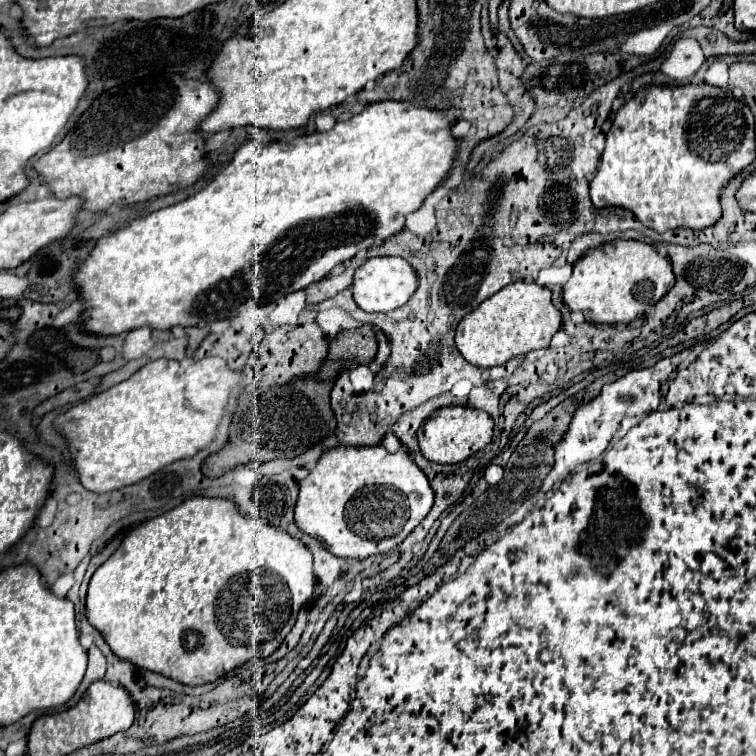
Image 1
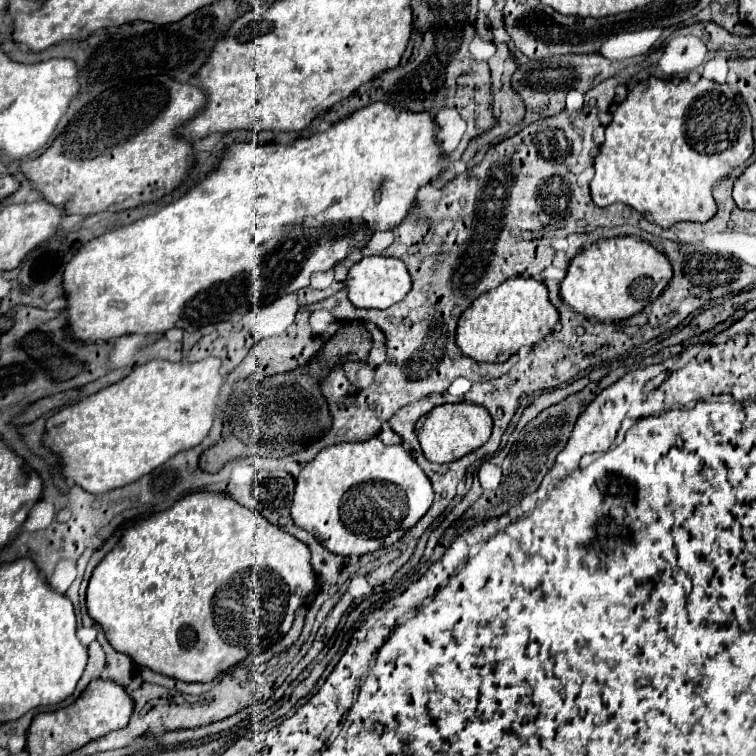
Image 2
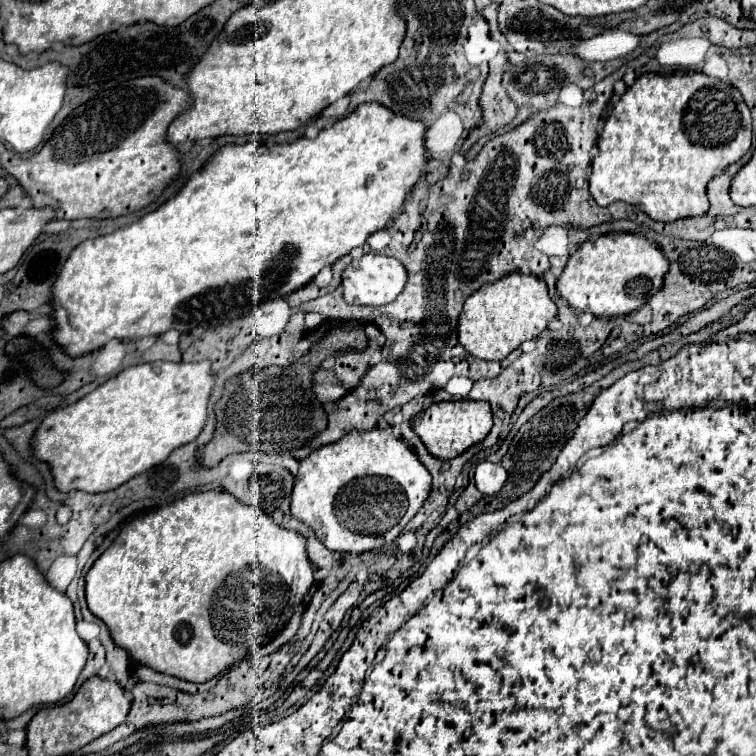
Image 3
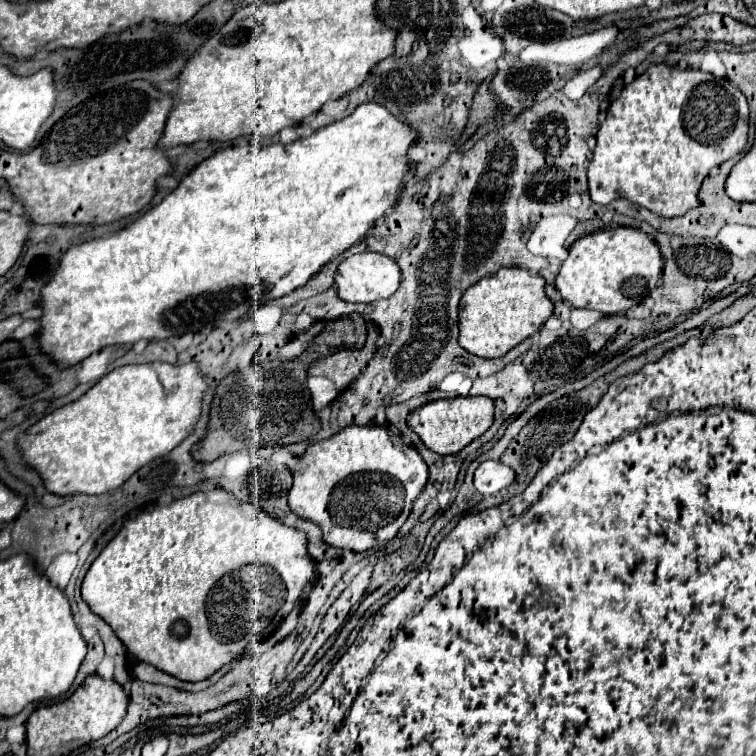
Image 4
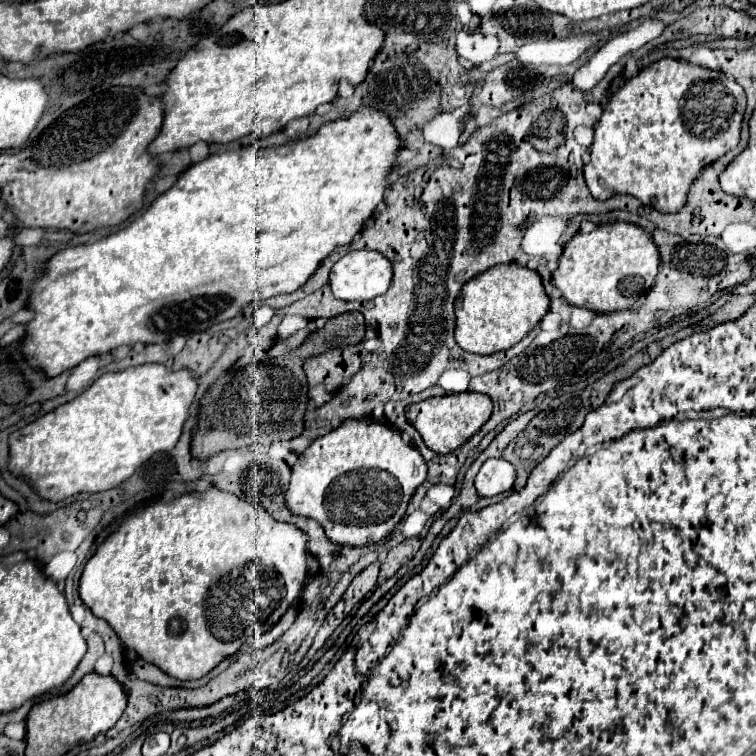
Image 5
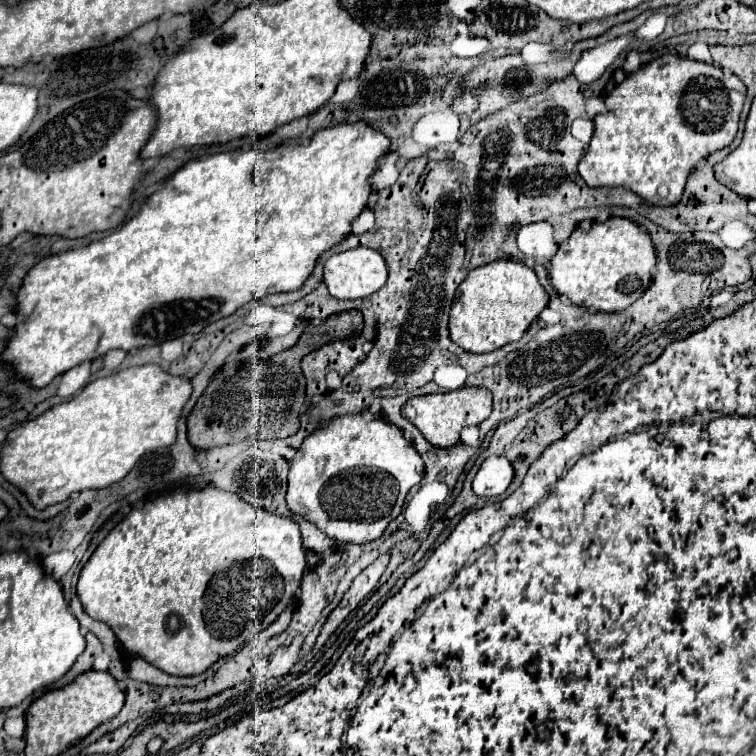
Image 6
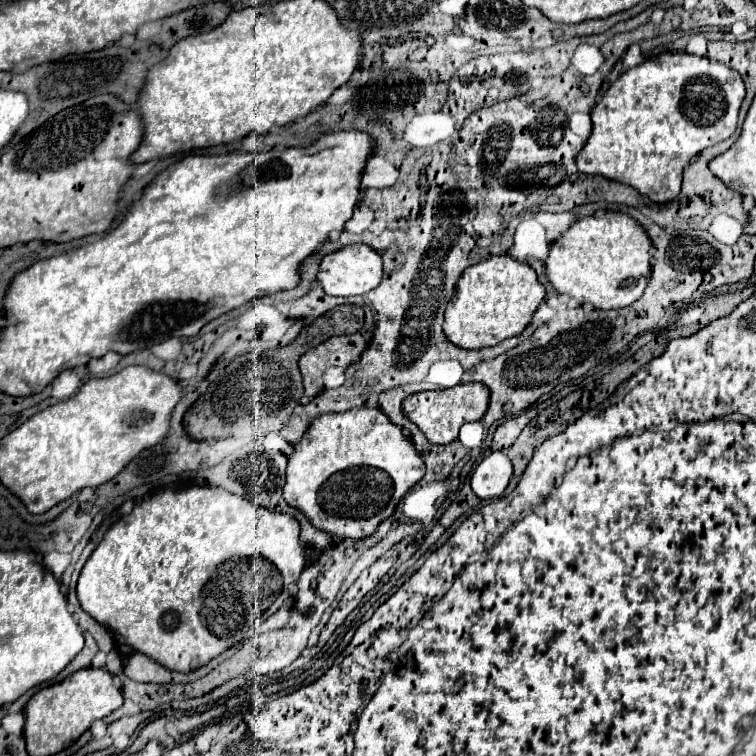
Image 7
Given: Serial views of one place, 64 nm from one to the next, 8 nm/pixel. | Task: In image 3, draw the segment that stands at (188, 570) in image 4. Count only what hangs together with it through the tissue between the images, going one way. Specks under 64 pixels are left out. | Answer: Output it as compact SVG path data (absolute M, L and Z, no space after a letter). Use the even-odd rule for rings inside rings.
M206 490L206 492L192 492L172 504L166 504L158 510L150 510L144 516L138 516L130 520L118 534L118 538L112 542L112 546L94 562L94 566L86 574L86 602L94 616L98 616L108 628L116 644L124 648L130 658L136 662L162 672L176 676L186 682L206 682L214 676L218 676L222 670L232 666L234 662L242 660L252 648L260 648L268 644L278 632L284 630L284 624L294 614L294 606L298 606L304 598L304 594L314 584L314 568L306 554L306 540L298 532L280 528L274 524L274 520L258 506L248 506L238 502L232 494L224 490Z

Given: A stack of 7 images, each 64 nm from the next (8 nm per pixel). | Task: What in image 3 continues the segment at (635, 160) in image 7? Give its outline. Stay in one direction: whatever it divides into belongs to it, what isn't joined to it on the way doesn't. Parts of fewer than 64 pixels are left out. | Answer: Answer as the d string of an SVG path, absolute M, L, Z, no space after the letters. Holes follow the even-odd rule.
M702 72L642 74L614 104L598 136L598 156L592 160L590 194L596 204L608 206L616 200L628 202L654 220L674 222L708 212L706 184L728 164L740 160L752 144L750 110L730 84Z

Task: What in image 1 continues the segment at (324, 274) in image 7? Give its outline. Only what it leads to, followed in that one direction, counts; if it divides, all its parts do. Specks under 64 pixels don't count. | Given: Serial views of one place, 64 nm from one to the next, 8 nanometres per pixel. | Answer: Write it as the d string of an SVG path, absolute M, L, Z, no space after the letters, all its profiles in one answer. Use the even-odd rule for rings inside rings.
M400 256L368 258L356 272L352 282L352 298L366 312L388 312L408 302L412 292L418 288L418 276L412 266Z

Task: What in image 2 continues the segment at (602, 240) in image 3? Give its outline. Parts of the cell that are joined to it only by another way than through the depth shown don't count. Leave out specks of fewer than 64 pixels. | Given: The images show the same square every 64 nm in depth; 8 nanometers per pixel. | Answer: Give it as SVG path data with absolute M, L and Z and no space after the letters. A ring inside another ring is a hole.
M618 236L618 238L606 238L594 242L590 248L578 252L568 266L566 278L560 284L560 296L570 304L572 310L576 310L582 316L592 316L600 322L618 322L626 320L646 308L652 300L656 300L666 284L672 278L672 264L664 254L660 254L652 244L638 240L636 236Z

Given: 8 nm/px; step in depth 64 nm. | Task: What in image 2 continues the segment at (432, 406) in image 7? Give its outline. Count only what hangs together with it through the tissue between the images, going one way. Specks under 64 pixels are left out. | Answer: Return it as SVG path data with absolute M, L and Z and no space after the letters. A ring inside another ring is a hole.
M458 402L458 404L440 404L432 408L426 416L420 418L416 426L416 434L424 456L430 462L446 464L462 458L464 454L480 448L492 434L492 416L484 406L472 402Z

